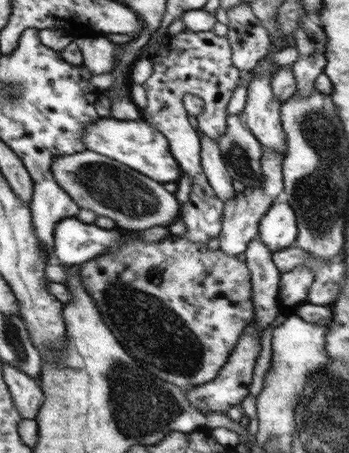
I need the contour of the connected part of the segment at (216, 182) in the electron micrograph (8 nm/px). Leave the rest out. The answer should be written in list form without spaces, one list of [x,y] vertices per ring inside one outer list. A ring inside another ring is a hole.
[[[203,132],[199,136],[201,136],[201,167],[216,196],[224,203],[235,197],[236,191],[232,187],[233,178],[222,161],[220,147],[216,140]]]

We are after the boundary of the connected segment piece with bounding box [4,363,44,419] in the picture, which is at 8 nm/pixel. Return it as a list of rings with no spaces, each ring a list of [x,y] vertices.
[[[4,365],[5,380],[8,382],[10,393],[13,394],[14,405],[22,414],[22,419],[35,419],[42,406],[42,390],[34,382],[32,376],[18,371],[14,365]]]

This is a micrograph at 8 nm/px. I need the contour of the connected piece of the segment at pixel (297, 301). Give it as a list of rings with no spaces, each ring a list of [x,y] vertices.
[[[305,264],[282,273],[278,291],[280,304],[293,310],[306,303],[314,277],[313,270]]]

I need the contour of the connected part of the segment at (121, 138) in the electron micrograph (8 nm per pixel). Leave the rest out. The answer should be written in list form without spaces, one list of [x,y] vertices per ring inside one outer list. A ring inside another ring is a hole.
[[[100,117],[83,130],[81,137],[88,150],[134,168],[156,182],[178,182],[184,173],[169,148],[169,139],[142,119],[129,121],[118,120],[116,117]]]

